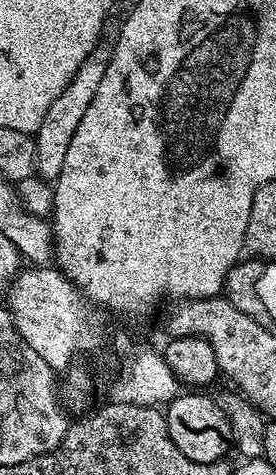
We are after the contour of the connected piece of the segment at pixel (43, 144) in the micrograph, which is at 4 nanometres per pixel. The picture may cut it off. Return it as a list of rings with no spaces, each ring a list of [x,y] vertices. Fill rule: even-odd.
[[[98,44],[93,51],[83,60],[83,64],[75,72],[73,79],[55,96],[51,108],[47,108],[47,116],[43,116],[43,124],[39,124],[36,132],[35,164],[37,165],[37,177],[55,180],[59,172],[63,172],[63,159],[67,156],[67,147],[71,144],[71,136],[75,136],[75,128],[79,128],[79,120],[87,113],[87,107],[95,92],[99,89],[99,80],[103,80],[103,72],[107,72],[110,47]]]

